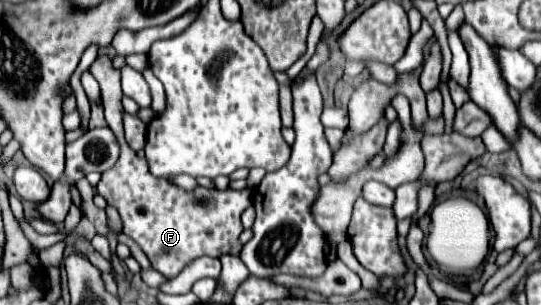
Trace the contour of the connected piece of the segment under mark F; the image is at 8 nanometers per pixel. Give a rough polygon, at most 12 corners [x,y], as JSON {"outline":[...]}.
{"outline":[[89,70],[121,146],[97,190],[153,268],[239,254],[251,190],[189,194],[123,138],[119,70]]}

